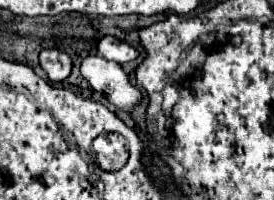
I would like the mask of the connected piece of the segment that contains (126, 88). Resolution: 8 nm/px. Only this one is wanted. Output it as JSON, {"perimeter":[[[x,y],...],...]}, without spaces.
{"perimeter":[[[86,56],[80,64],[82,76],[88,80],[88,84],[102,92],[116,108],[130,110],[140,100],[140,90],[130,84],[126,72],[118,62],[104,60],[102,56]]]}

